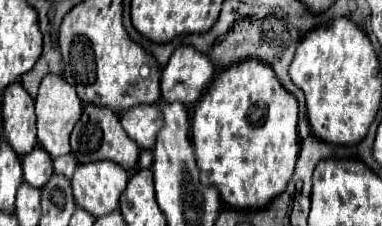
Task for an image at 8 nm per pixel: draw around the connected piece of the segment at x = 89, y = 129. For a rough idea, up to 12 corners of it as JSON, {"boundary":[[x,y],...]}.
{"boundary":[[84,107],[70,145],[78,163],[132,171],[140,147],[106,107]]}

